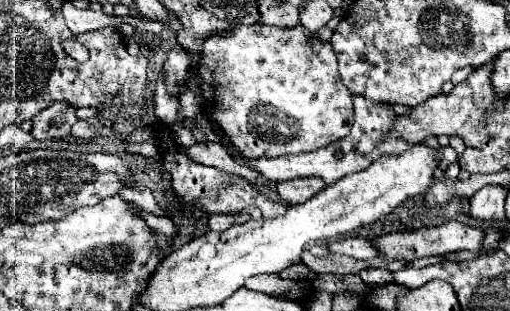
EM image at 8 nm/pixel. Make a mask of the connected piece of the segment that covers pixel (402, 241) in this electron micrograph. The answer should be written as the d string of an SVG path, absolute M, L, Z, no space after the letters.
M450 220L450 222L436 226L436 228L420 228L416 232L408 232L408 234L386 234L386 236L380 236L376 240L384 252L384 258L388 258L388 260L396 260L396 258L398 260L416 260L416 258L424 258L424 256L436 256L436 254L458 252L458 250L480 252L484 238L482 238L482 230Z

